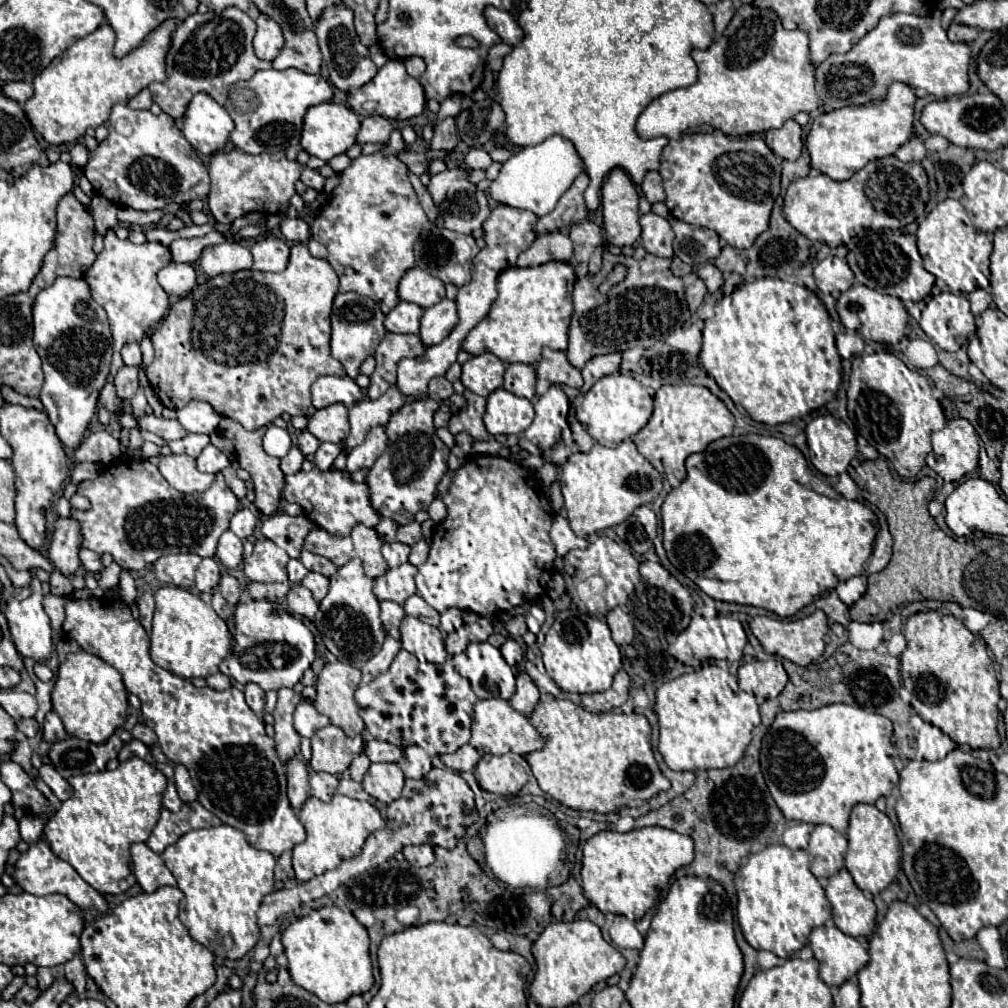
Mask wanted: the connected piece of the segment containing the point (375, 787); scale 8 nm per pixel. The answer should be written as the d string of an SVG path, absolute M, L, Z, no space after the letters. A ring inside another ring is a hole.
M371 763L363 777L363 789L377 801L391 803L401 797L403 773L397 763Z

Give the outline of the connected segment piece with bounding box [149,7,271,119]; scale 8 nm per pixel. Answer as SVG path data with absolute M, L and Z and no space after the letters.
M229 7L223 13L193 13L189 15L171 37L171 47L167 51L167 79L163 83L151 83L153 101L163 109L163 113L173 119L183 117L191 97L199 91L211 95L217 103L227 101L227 93L233 83L253 77L259 69L269 69L269 61L261 61L253 53L255 21L237 7Z

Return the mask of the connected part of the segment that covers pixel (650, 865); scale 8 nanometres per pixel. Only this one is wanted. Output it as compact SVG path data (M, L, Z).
M641 827L627 833L599 831L583 847L583 893L603 913L641 919L667 889L669 877L693 861L693 839L665 827Z

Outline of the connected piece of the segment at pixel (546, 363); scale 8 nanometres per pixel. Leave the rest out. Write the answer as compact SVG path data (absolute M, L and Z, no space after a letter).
M543 349L543 357L539 361L537 377L539 379L549 379L553 385L569 385L569 387L575 387L575 389L579 389L583 385L581 371L575 369L567 361L563 351Z

